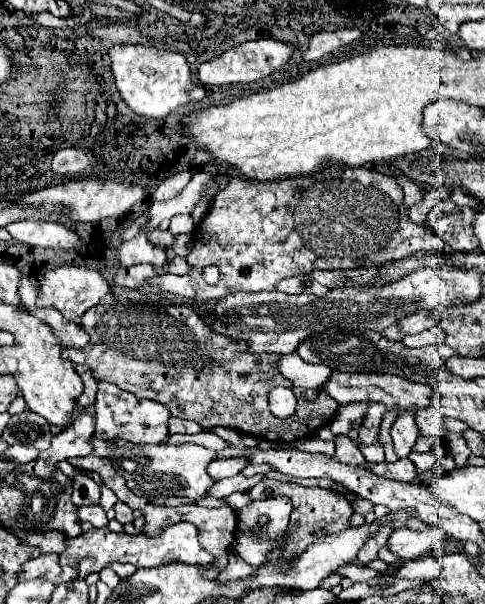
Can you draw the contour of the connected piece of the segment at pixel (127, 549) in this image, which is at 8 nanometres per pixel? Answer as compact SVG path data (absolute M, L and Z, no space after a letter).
M80 523L82 533L78 537L66 539L66 549L58 555L60 565L70 565L78 571L78 577L86 577L90 573L98 573L102 567L110 563L132 563L134 567L158 567L166 563L200 563L200 565L210 565L214 557L210 557L200 545L198 545L198 529L192 523L176 523L170 527L164 527L164 531L158 537L144 537L142 533L138 535L128 535L128 533L112 533L108 527L96 529L90 523Z

